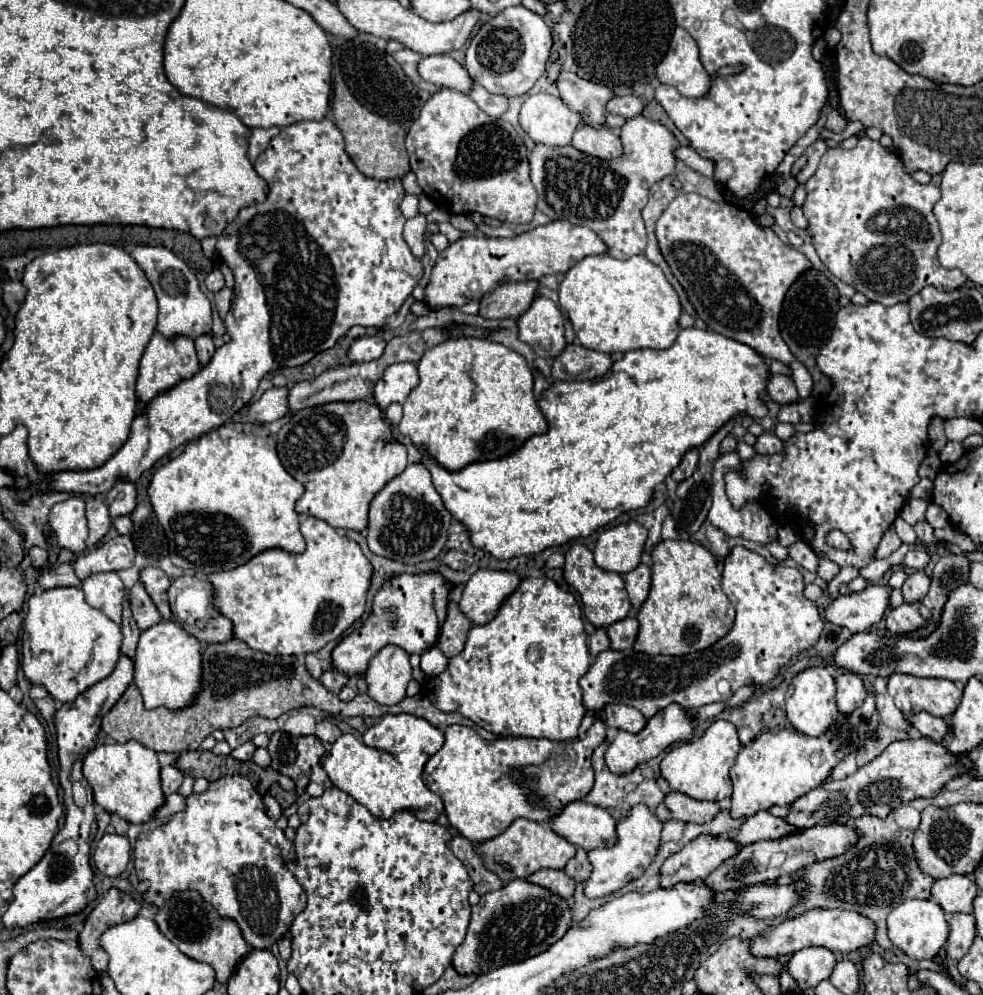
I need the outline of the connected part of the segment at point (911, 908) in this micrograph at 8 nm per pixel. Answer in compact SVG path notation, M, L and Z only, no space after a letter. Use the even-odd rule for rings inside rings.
M908 899L890 911L888 919L888 939L894 947L904 951L910 959L932 959L948 937L948 923L942 907L932 899Z

